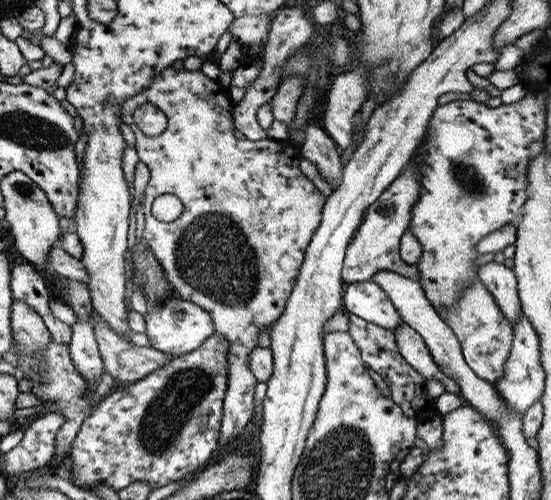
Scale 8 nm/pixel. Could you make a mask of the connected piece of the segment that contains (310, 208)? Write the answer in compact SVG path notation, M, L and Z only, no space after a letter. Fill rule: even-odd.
M171 67L163 69L163 73L159 71L150 84L147 87L136 93L134 96L127 98L122 104L120 109L120 119L125 125L128 125L135 135L136 154L138 155L138 161L144 163L149 170L149 179L145 184L144 192L142 193L143 199L143 211L144 211L144 227L142 229L142 238L147 244L148 250L154 255L154 258L159 262L159 265L163 268L165 273L165 279L169 282L170 288L174 293L174 297L181 300L190 301L193 305L198 305L201 309L208 311L211 314L214 334L220 333L225 336L228 343L228 356L227 356L227 385L226 392L222 401L222 416L219 426L219 447L227 447L230 445L233 439L240 437L248 427L251 418L253 417L253 396L254 387L257 383L253 374L247 367L248 353L256 346L257 332L259 329L263 329L271 325L283 311L287 298L293 289L294 283L298 275L299 266L302 264L305 248L311 236L315 231L315 228L319 225L321 219L321 210L324 201L326 200L319 194L319 191L311 181L305 177L305 175L299 170L298 163L302 159L300 157L300 150L289 139L284 141L272 141L266 139L264 142L255 143L253 141L239 141L234 135L234 123L232 116L232 108L234 107L229 97L228 88L222 87L218 80L209 79L200 70L199 71L186 71L184 68L175 71ZM141 103L149 103L156 105L165 115L167 124L165 130L159 136L149 137L143 135L141 131L134 124L131 114L133 110ZM171 194L179 198L182 203L182 210L180 216L169 223L163 223L157 221L151 217L149 213L149 207L151 202L157 195Z

